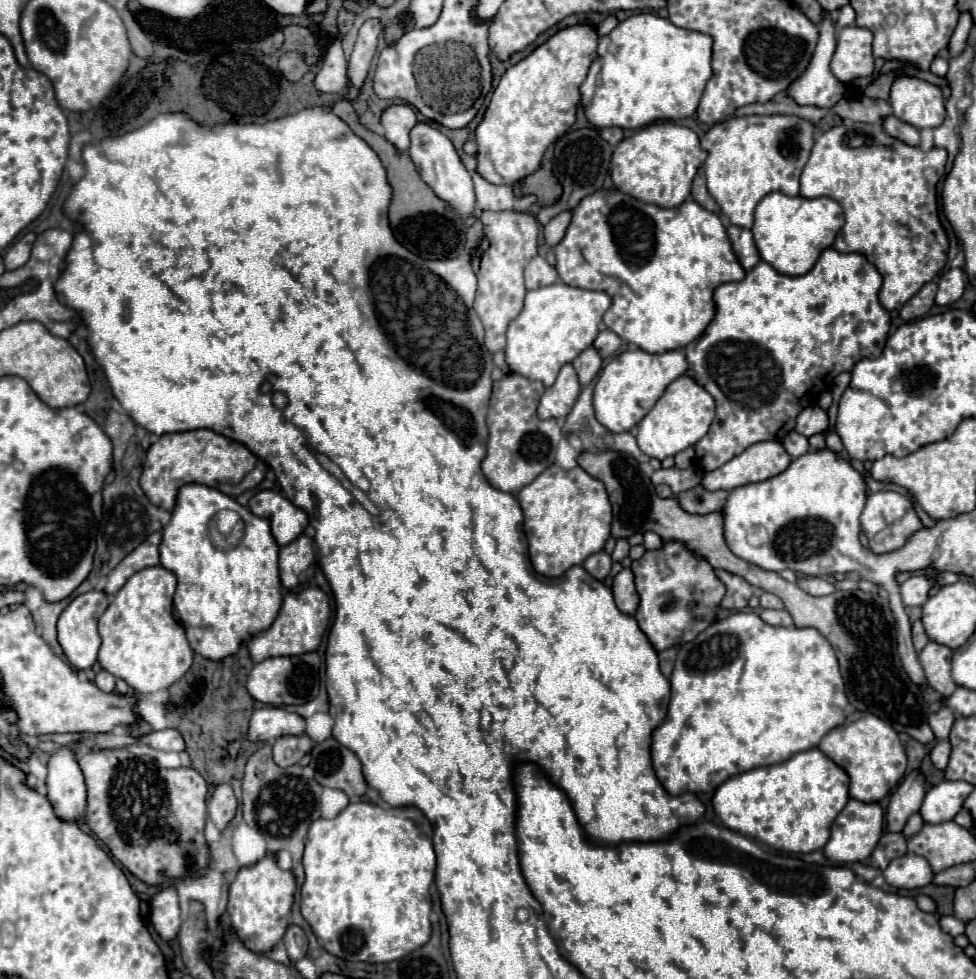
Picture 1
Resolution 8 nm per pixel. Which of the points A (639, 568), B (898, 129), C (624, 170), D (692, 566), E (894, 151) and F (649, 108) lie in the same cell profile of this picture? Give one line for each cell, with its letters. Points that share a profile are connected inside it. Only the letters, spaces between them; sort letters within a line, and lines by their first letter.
A D
B
C
E
F

